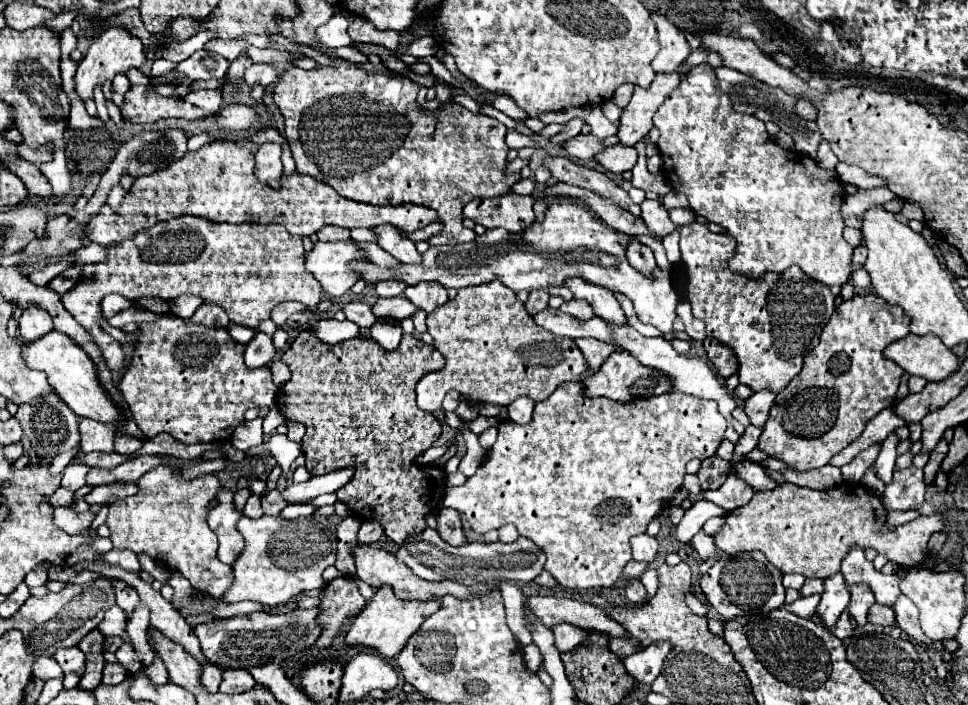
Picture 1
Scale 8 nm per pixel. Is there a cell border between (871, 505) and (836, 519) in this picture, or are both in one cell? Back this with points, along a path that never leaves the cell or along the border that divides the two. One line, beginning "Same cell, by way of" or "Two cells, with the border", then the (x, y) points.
Same cell, by way of (851, 505)

